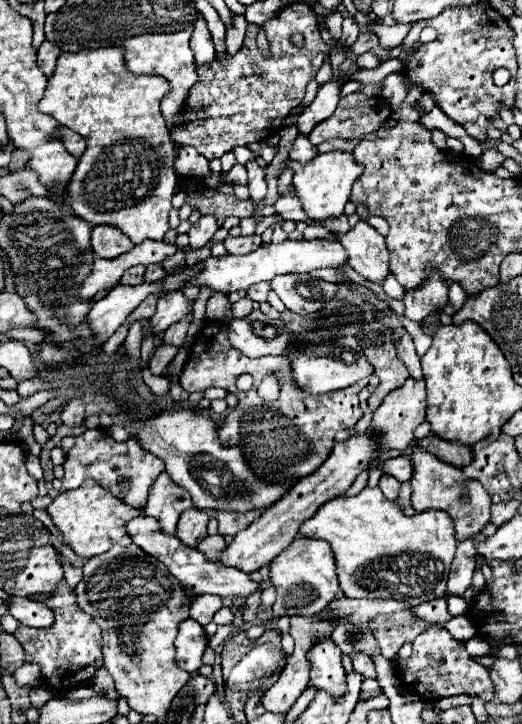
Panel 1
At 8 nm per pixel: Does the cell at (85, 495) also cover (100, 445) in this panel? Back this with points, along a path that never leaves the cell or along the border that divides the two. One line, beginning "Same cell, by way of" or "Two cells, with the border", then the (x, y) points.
Two cells, with the border (63, 490), (78, 489), (83, 484), (83, 481), (92, 479), (98, 481), (99, 485), (104, 487), (114, 497)

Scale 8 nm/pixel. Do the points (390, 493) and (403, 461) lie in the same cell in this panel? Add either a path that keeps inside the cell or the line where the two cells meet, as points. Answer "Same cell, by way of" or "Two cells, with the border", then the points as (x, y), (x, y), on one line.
Two cells, with the border (383, 473), (392, 475), (393, 477), (395, 477), (395, 479), (397, 479), (397, 481), (400, 481), (402, 484)

